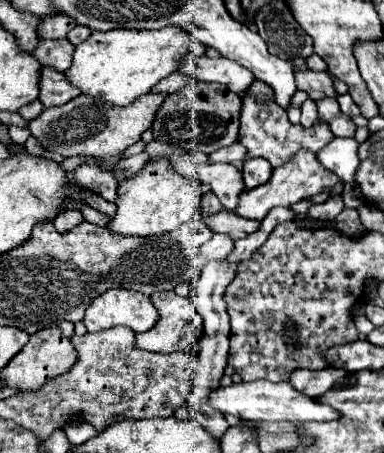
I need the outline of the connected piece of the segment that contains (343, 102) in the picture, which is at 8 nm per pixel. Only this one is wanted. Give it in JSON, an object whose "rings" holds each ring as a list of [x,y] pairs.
{"rings":[[[350,94],[338,96],[338,102],[340,102],[340,110],[342,110],[346,116],[354,118],[354,116],[358,116],[358,114],[360,114],[360,110],[358,110],[358,106],[354,104],[354,100],[350,98]]]}

